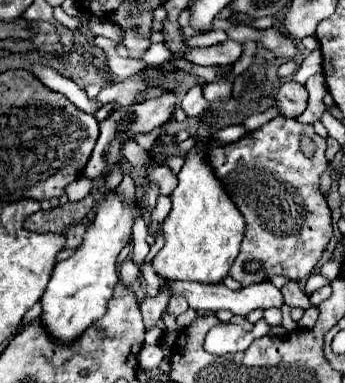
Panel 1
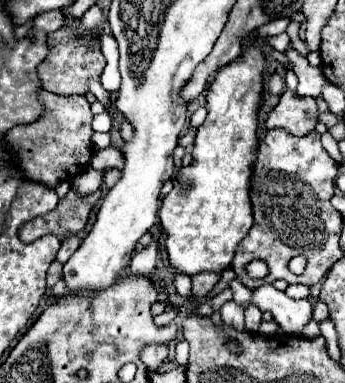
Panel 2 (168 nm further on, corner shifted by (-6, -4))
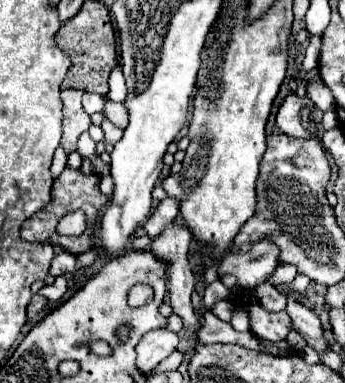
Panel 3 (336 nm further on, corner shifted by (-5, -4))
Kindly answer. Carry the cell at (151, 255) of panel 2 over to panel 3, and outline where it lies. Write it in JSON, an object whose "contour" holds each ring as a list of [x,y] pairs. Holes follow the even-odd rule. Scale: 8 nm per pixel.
{"contour":[[[167,196],[165,200],[161,200],[161,204],[155,208],[153,216],[143,224],[143,228],[145,228],[147,236],[151,238],[151,242],[153,242],[155,238],[159,238],[161,232],[163,232],[169,224],[173,224],[173,222],[177,220],[177,216],[179,216],[179,212],[177,212],[177,200],[169,198],[169,196]]]}

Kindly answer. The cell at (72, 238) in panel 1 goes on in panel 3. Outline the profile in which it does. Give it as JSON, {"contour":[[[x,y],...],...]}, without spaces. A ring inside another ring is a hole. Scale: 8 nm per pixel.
{"contour":[[[63,250],[59,254],[55,254],[53,262],[51,262],[51,276],[59,276],[59,274],[65,274],[65,272],[75,272],[77,268],[77,256]]]}

